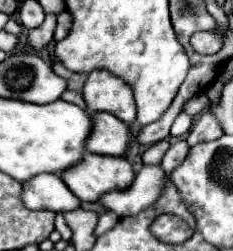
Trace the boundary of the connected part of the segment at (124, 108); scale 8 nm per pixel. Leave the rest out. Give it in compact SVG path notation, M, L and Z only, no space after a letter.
M93 70L81 92L89 112L109 112L129 124L136 119L131 86L107 70Z

